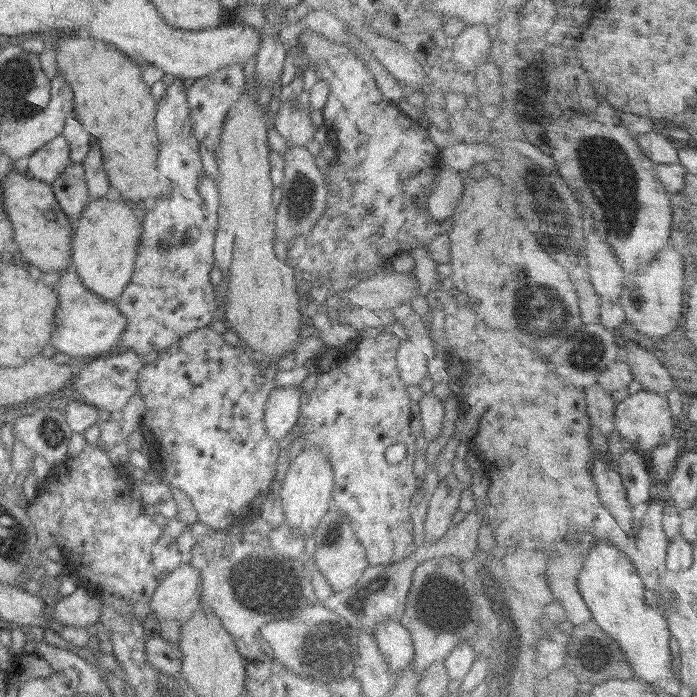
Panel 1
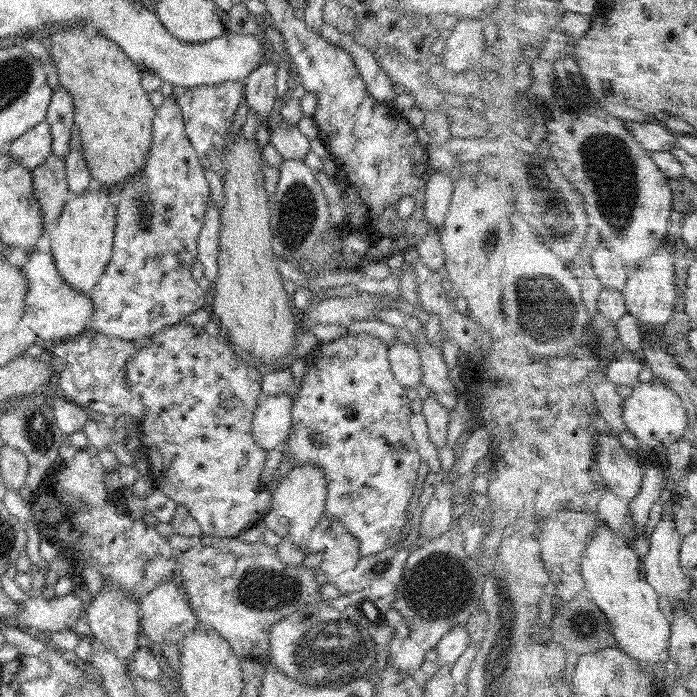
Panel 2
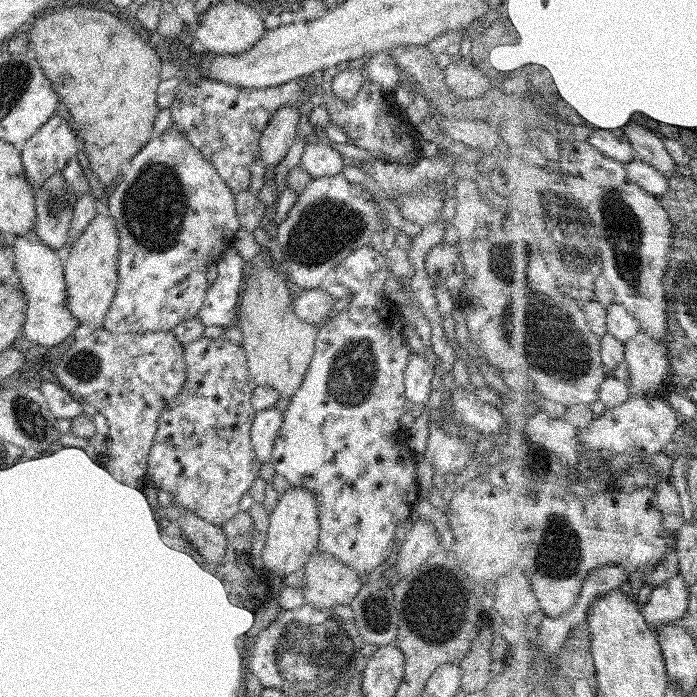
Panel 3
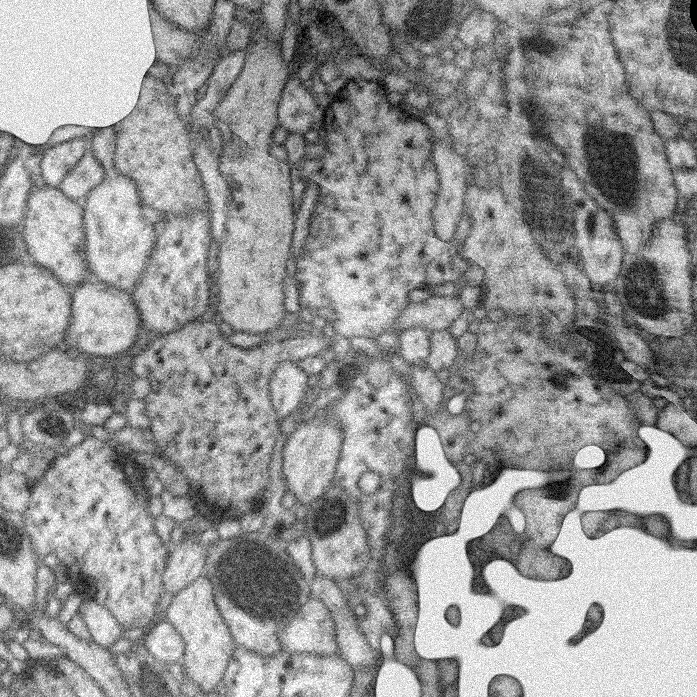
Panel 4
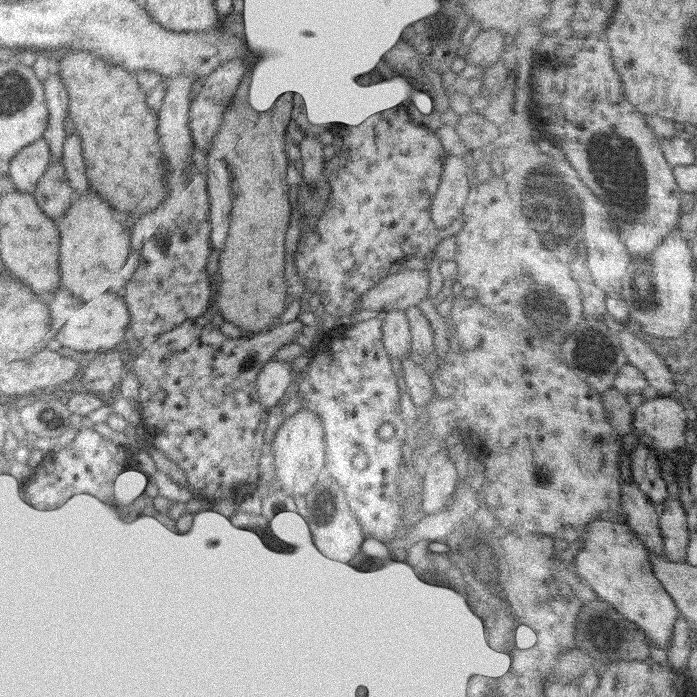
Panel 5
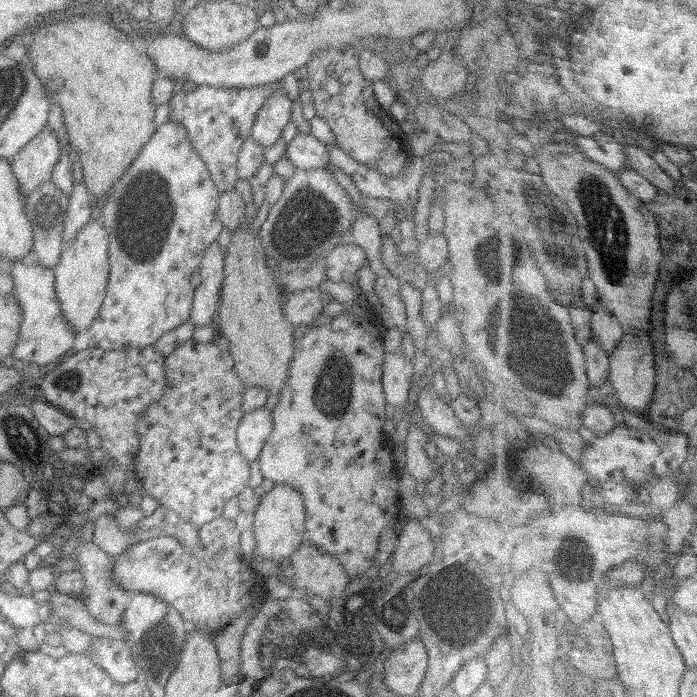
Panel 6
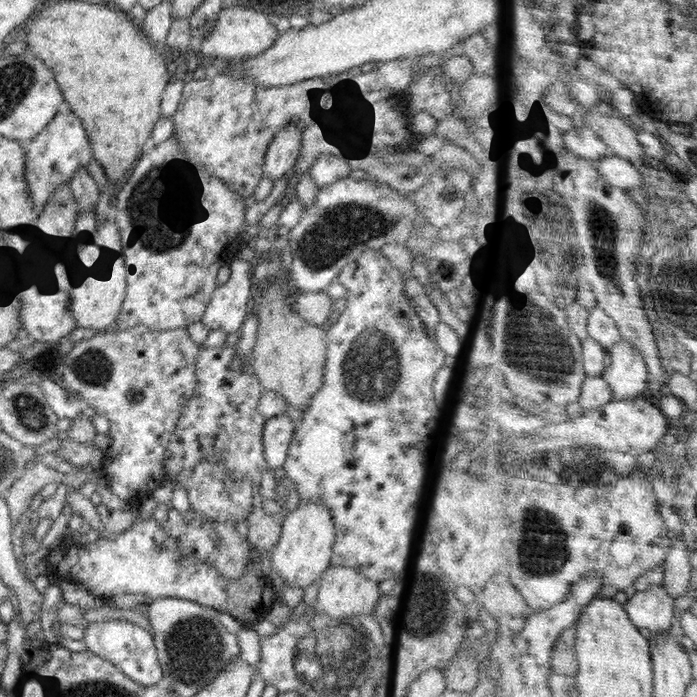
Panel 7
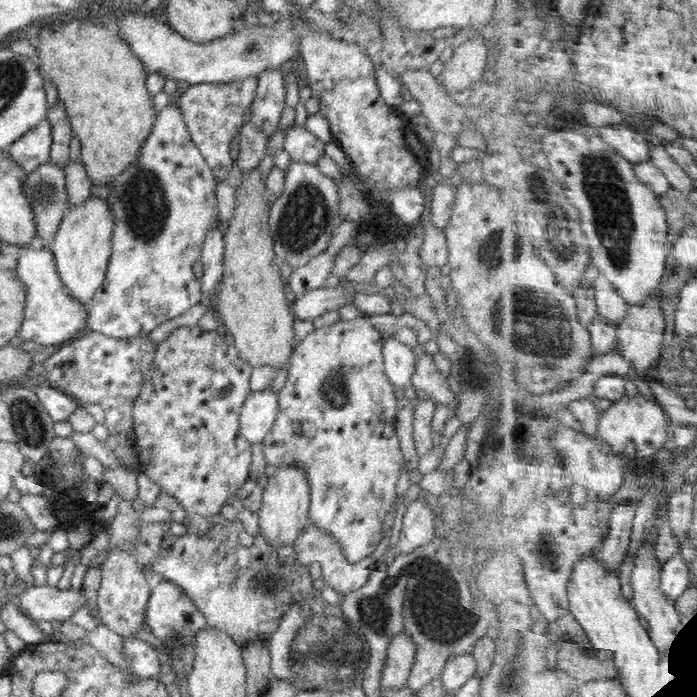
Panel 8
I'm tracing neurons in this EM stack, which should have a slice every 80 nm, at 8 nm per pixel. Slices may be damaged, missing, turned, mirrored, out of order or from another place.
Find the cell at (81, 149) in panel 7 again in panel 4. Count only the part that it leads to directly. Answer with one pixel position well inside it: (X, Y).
(58, 161)

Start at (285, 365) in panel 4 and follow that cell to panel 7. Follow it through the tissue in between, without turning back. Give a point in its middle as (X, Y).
(277, 433)

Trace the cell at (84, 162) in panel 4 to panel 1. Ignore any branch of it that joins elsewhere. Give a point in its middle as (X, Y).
(70, 190)

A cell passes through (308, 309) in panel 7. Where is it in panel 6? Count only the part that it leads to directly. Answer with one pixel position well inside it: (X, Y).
(302, 307)

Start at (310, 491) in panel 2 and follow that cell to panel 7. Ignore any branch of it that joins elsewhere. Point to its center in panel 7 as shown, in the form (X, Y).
(305, 551)

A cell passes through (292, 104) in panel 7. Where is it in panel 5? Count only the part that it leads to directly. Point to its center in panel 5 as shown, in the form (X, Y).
(207, 111)

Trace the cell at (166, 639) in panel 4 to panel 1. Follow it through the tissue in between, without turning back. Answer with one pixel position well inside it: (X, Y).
(165, 658)

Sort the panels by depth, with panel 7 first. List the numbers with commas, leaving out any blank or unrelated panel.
7, 3, 6, 8, 2, 1, 5, 4

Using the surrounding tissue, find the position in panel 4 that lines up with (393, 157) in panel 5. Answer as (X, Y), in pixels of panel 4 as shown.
(387, 157)

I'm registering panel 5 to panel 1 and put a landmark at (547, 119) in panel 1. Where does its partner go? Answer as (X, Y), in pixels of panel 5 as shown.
(559, 121)

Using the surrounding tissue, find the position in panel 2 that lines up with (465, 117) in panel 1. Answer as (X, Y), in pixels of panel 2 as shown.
(459, 112)

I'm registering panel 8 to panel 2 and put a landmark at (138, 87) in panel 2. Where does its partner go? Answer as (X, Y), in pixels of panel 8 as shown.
(139, 86)

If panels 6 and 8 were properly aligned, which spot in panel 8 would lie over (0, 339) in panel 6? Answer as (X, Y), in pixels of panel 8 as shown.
(0, 319)

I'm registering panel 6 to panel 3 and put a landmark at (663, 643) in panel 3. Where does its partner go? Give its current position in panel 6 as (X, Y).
(679, 642)

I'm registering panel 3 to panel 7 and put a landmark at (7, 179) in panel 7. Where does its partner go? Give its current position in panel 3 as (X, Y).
(2, 178)

